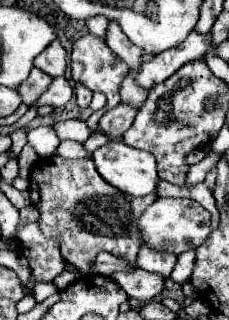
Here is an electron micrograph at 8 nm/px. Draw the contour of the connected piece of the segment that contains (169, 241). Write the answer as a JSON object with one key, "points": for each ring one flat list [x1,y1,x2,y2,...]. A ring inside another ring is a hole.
{"points":[[158,198,140,216,142,242,154,250,170,250,176,256,184,250,198,248,210,236,210,212,194,200,188,198]]}

